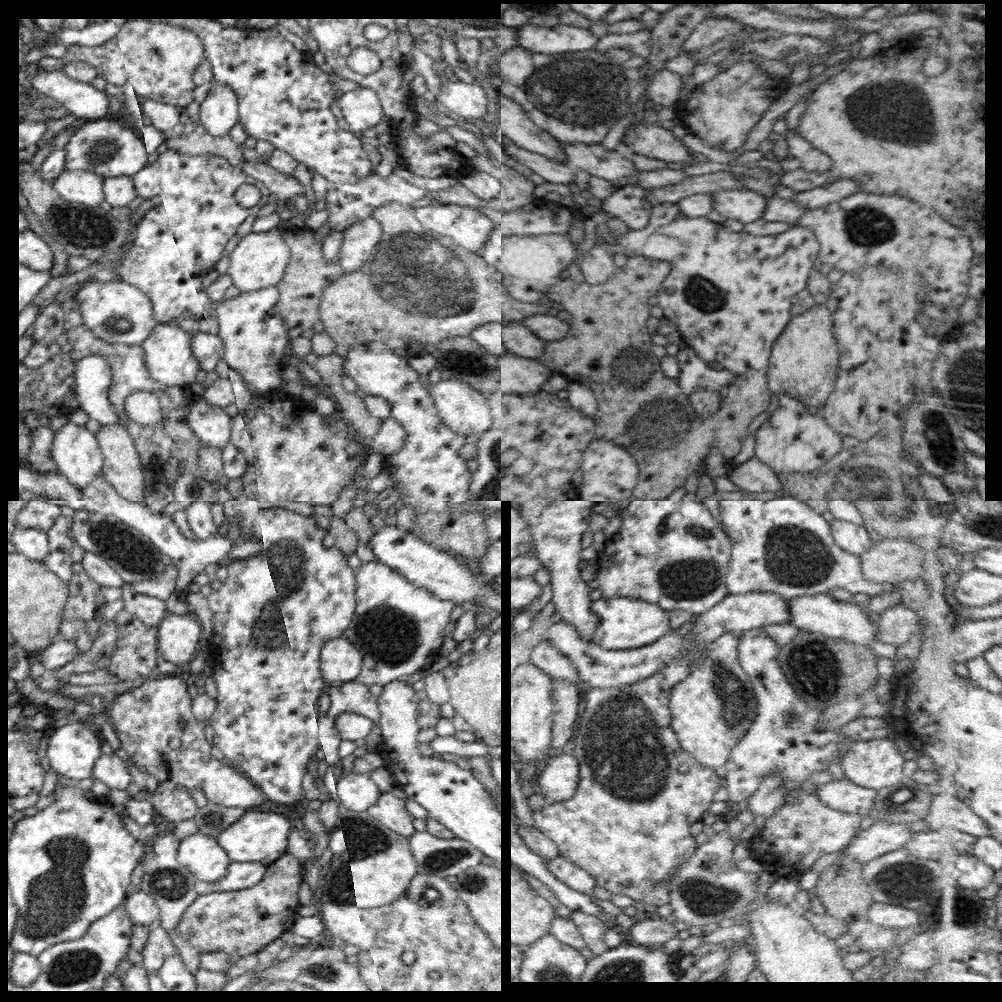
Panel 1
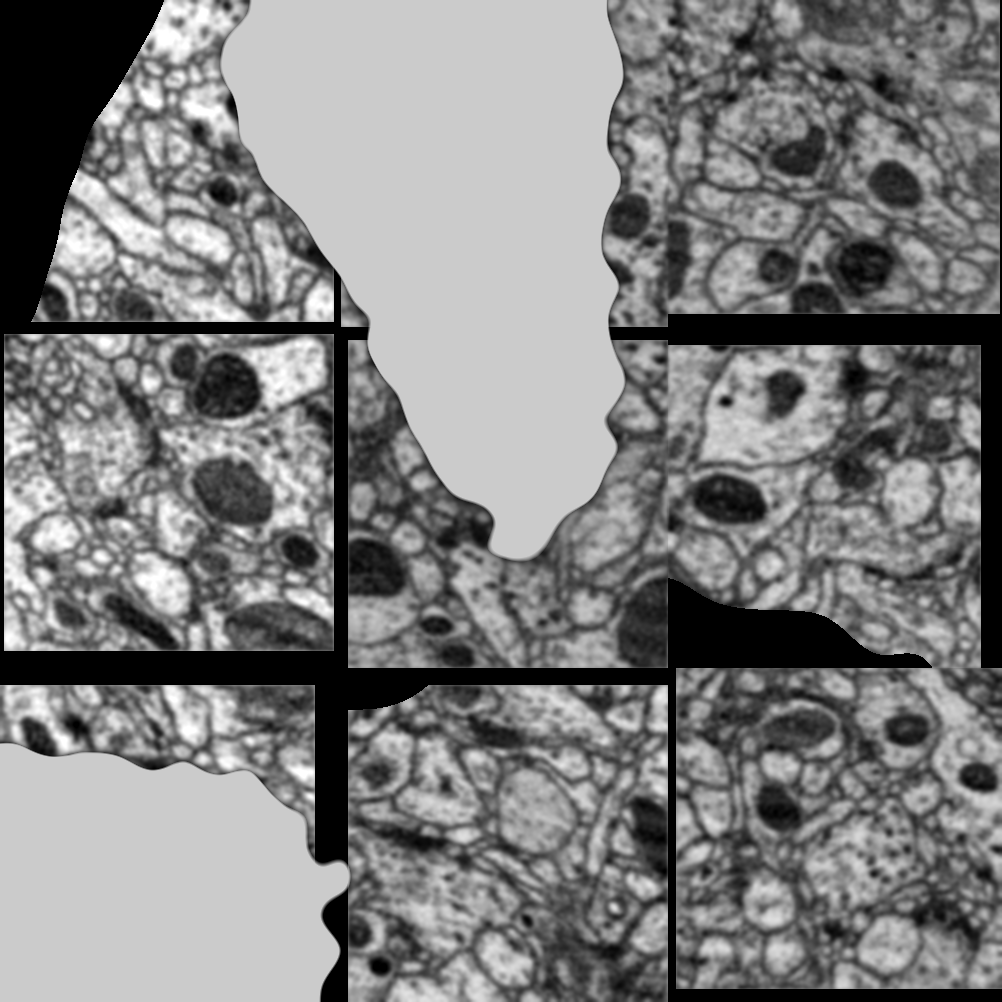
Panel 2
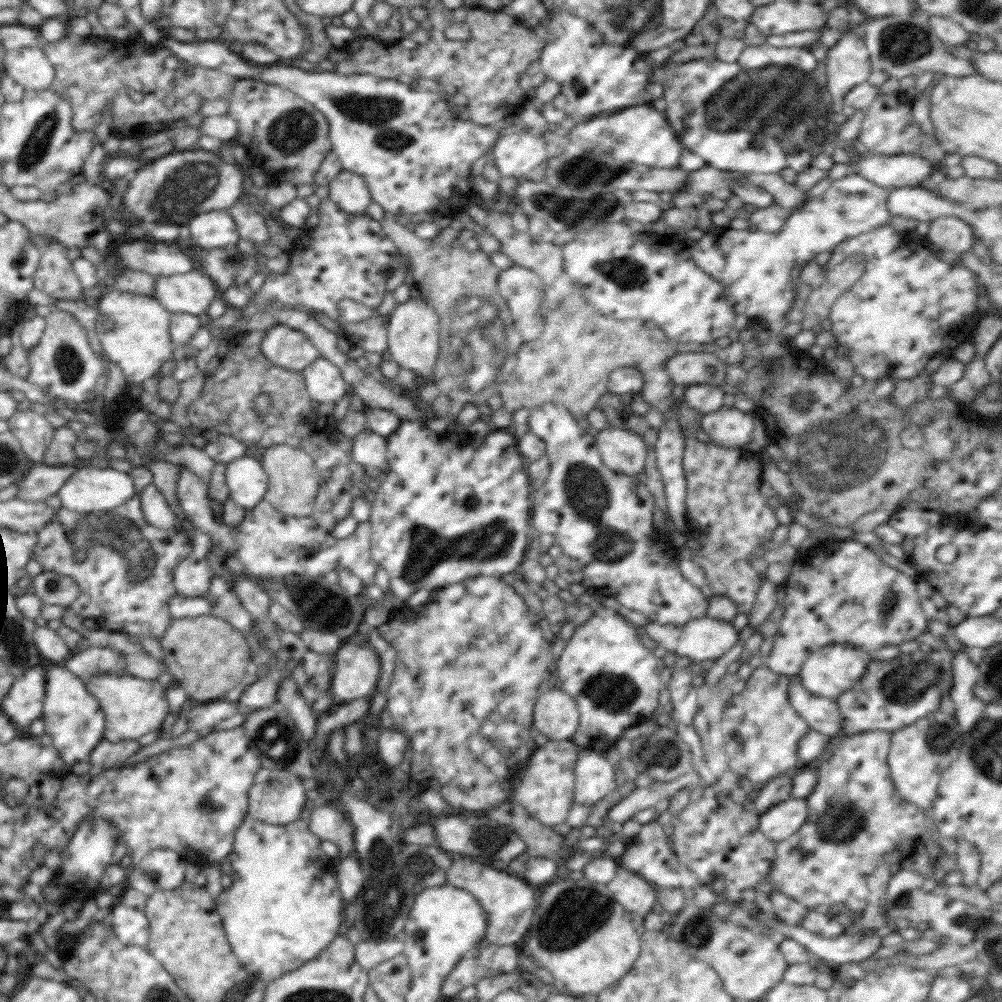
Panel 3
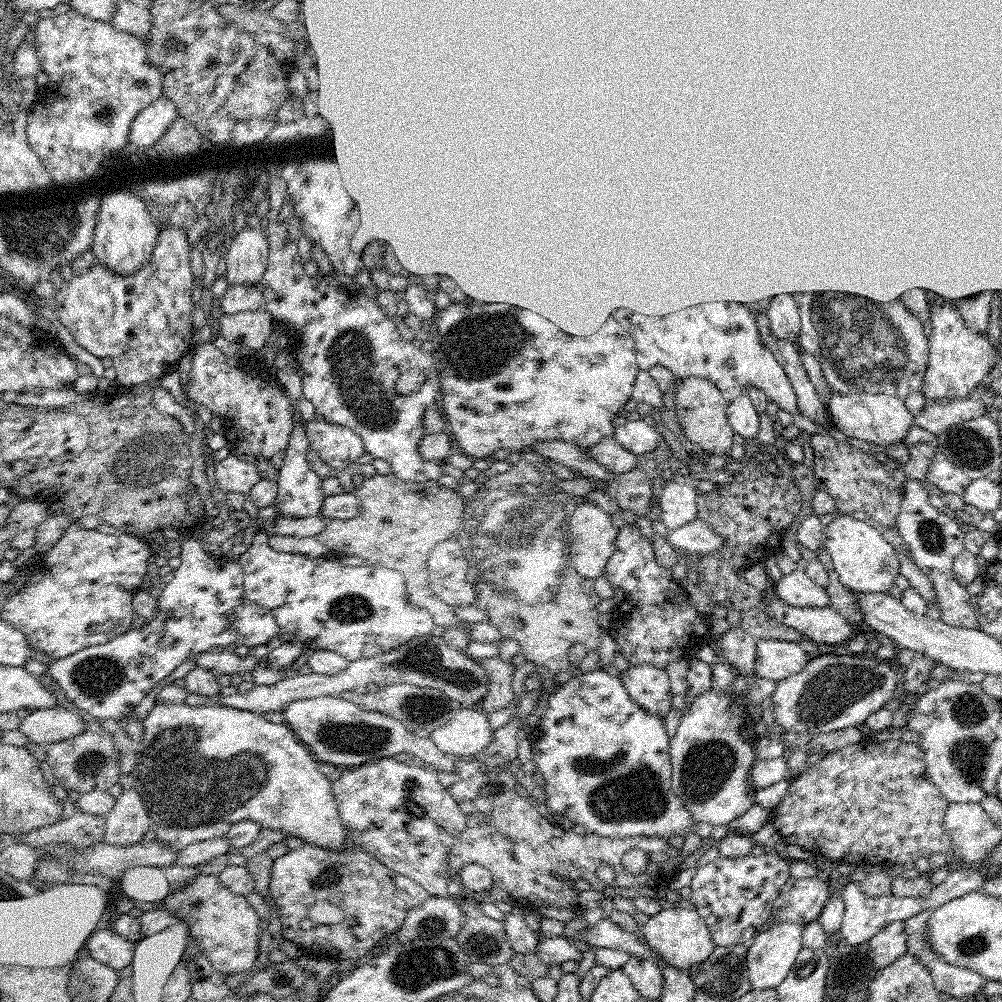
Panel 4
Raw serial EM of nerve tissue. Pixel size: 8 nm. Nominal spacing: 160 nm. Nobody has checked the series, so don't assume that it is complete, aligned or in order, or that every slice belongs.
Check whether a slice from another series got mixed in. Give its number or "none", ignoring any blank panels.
none

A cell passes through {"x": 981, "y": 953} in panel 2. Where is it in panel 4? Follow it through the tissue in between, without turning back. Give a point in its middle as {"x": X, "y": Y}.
{"x": 445, "y": 564}

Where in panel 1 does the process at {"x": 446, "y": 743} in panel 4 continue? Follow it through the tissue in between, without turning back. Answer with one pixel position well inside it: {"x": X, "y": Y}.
{"x": 362, "y": 108}

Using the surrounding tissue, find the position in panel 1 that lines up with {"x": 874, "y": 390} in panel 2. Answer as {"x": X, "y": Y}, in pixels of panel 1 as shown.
{"x": 144, "y": 811}

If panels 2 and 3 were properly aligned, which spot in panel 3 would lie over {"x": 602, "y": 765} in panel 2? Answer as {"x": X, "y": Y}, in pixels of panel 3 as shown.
{"x": 214, "y": 565}

